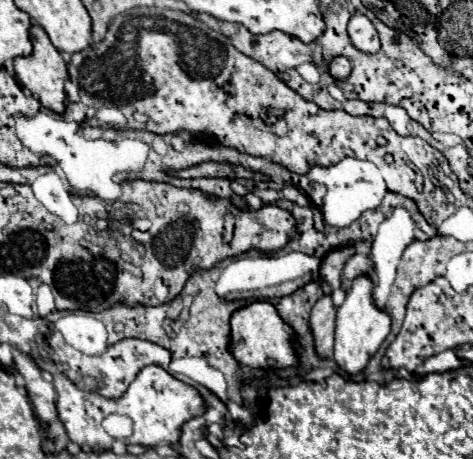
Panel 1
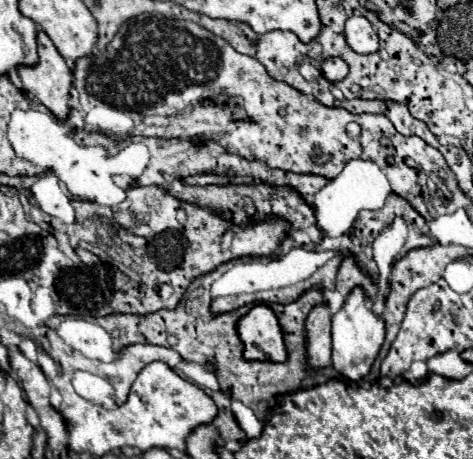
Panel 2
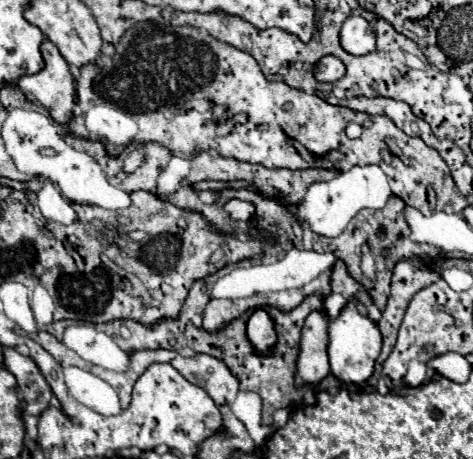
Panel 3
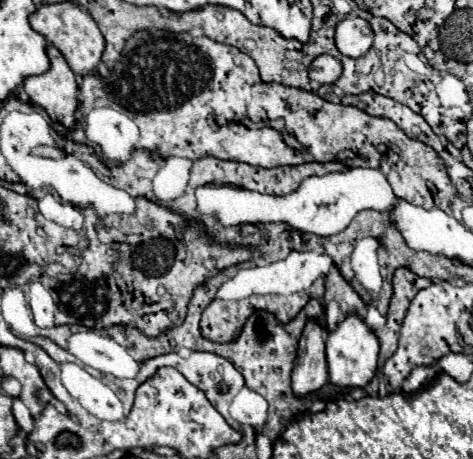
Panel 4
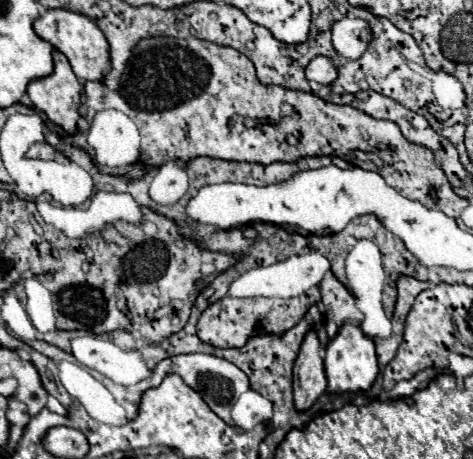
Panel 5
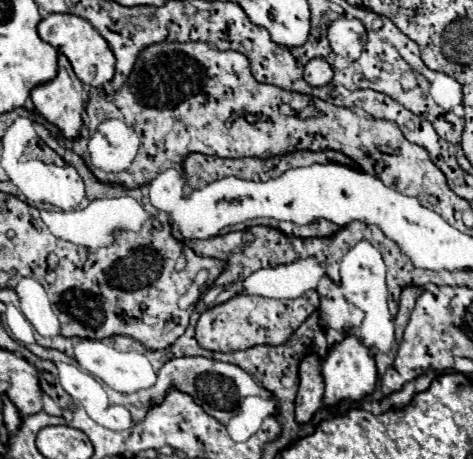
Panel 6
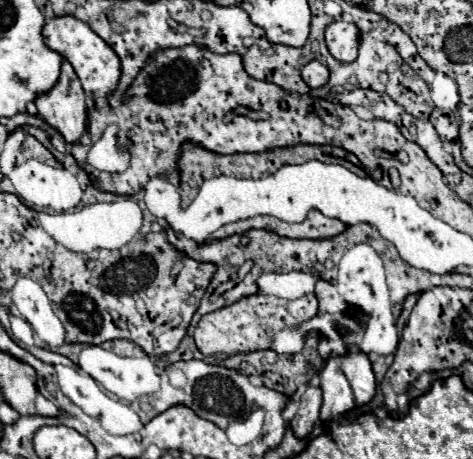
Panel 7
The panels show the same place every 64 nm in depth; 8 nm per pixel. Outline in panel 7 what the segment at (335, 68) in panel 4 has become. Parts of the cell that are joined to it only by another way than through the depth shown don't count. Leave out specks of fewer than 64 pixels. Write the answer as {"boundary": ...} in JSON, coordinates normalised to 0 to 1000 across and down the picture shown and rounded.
{"boundary":[[[660,131],[655,139],[647,139],[634,161],[638,161],[638,174],[643,174],[655,192],[677,192],[677,187],[685,187],[685,183],[693,179],[693,166],[698,166],[693,148],[689,148],[685,139],[668,135],[668,131]]]}

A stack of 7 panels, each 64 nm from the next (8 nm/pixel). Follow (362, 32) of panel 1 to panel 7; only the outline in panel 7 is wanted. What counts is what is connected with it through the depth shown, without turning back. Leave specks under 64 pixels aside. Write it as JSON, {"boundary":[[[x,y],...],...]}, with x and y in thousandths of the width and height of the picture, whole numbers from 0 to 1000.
{"boundary":[[[702,48],[689,61],[689,105],[693,113],[723,135],[748,135],[761,100],[761,65],[744,48]]]}

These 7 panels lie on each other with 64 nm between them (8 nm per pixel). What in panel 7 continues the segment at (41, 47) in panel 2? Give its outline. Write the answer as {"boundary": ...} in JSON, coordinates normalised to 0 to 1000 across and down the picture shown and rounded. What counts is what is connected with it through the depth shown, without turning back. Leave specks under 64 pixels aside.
{"boundary":[[[144,135],[131,139],[131,161],[114,192],[76,214],[80,248],[118,279],[144,314],[161,314],[186,279],[182,205],[161,174],[161,157]]]}

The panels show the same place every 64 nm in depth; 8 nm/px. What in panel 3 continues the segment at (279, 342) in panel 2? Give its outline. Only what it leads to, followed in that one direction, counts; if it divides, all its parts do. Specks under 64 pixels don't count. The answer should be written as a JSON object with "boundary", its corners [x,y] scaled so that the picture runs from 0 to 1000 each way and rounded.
{"boundary":[[[541,675],[524,697],[524,741],[541,758],[541,767],[571,767],[575,749],[584,749],[584,723],[575,693],[558,675]]]}

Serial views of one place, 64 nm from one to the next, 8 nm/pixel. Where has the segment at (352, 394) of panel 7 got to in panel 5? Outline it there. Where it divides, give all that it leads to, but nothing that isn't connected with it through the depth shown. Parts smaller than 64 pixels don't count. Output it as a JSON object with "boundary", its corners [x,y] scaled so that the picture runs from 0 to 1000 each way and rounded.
{"boundary":[[[727,706],[723,719],[710,728],[706,741],[689,754],[689,776],[685,776],[685,810],[693,828],[693,854],[715,858],[715,854],[761,854],[761,850],[782,850],[795,819],[799,819],[799,784],[795,784],[795,763],[791,745],[761,723],[757,710]]]}

